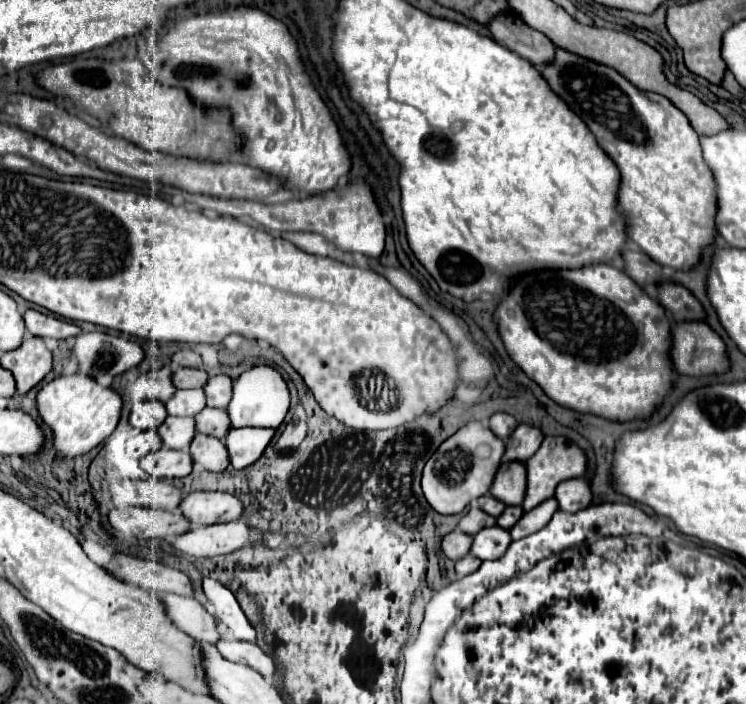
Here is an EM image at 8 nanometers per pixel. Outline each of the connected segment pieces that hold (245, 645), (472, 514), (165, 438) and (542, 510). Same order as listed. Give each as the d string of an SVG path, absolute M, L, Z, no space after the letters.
M224 639L216 647L218 647L218 651L222 653L224 659L248 665L254 671L262 673L262 677L272 677L276 673L276 665L274 665L272 657L268 657L256 643Z
M472 505L470 511L460 519L460 529L468 535L474 535L478 533L478 529L484 529L484 527L494 527L496 525L496 519L490 517L488 513L484 513L478 505Z
M168 417L162 427L162 445L168 449L188 449L196 435L196 421L190 417Z
M552 497L550 501L544 501L542 505L538 505L538 509L524 513L522 519L510 529L512 539L522 539L522 537L528 537L528 535L540 531L552 519L556 509L558 509L558 501Z

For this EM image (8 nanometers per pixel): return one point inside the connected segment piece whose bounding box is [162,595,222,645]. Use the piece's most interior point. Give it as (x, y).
(188, 614)

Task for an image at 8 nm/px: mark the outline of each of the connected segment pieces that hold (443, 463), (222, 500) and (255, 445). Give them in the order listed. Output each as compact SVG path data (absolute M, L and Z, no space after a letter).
M480 421L466 423L438 447L434 457L428 459L422 473L422 491L426 501L442 515L462 513L472 499L478 499L490 491L504 451L504 441L494 437L490 427Z
M194 491L180 503L180 511L198 527L240 519L244 515L244 503L224 491Z
M242 427L242 429L230 429L224 443L230 451L232 467L244 469L260 459L264 449L274 437L274 429L258 429L258 427Z

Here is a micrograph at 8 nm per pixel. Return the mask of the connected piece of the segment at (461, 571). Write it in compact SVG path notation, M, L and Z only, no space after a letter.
M466 555L466 557L462 557L458 563L456 563L456 573L458 573L458 577L466 577L466 575L470 575L470 573L474 573L478 567L480 567L480 559L476 559L474 555Z

